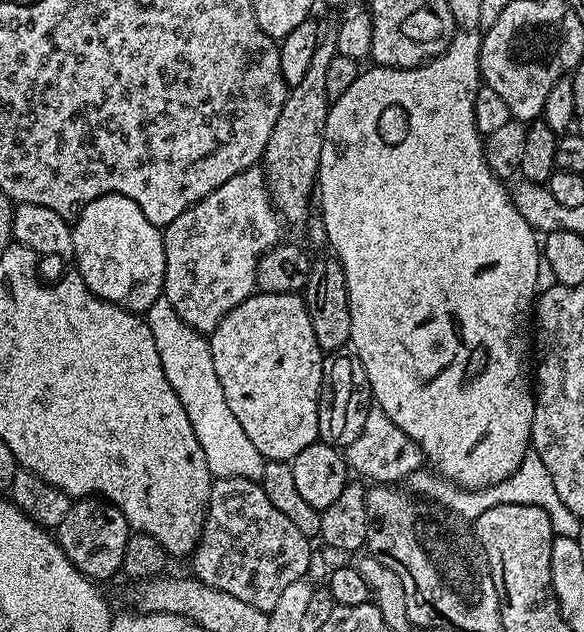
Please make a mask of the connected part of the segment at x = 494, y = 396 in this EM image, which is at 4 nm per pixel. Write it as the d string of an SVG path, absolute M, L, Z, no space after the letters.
M450 43L444 54L436 56L430 62L422 64L421 67L379 67L374 65L371 66L371 71L363 70L356 77L356 81L352 81L351 87L346 92L340 93L340 97L331 102L330 110L326 113L326 128L322 131L320 169L318 170L318 181L316 184L317 198L319 200L322 198L320 218L326 230L326 241L329 250L332 249L335 251L331 252L333 252L338 262L342 265L346 284L348 285L348 309L352 313L352 333L350 334L349 346L352 348L354 354L360 357L360 361L364 365L364 373L368 373L370 394L373 402L384 413L388 413L388 417L392 417L392 421L404 434L412 437L412 441L416 441L420 445L423 460L437 474L445 477L449 482L457 483L458 486L467 489L491 487L500 481L510 478L512 473L516 473L516 469L524 461L524 457L532 447L530 430L532 429L532 421L534 420L534 391L532 390L531 368L530 371L526 368L526 362L529 359L531 362L532 359L532 343L528 338L527 327L531 322L532 308L536 303L536 269L538 268L540 258L539 236L536 234L534 228L528 225L528 221L524 221L524 217L520 217L520 213L516 209L507 184L492 173L492 169L486 160L484 136L479 131L476 125L476 117L474 116L474 98L480 86L480 72L478 70L479 57L480 51L474 51L474 43Z

